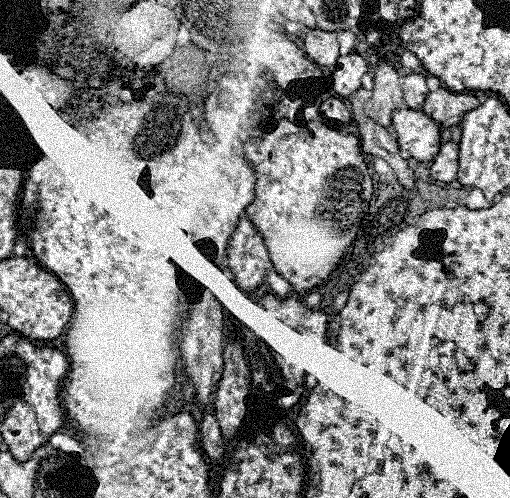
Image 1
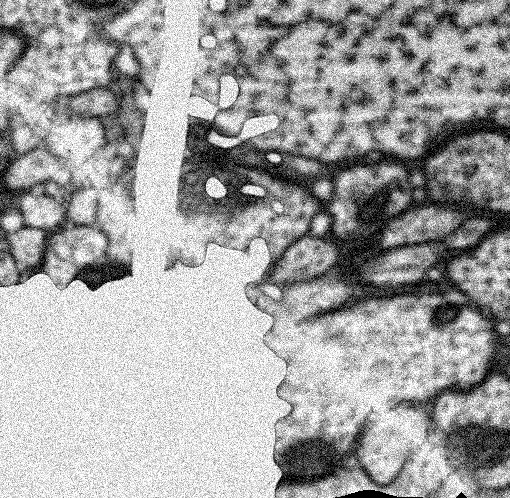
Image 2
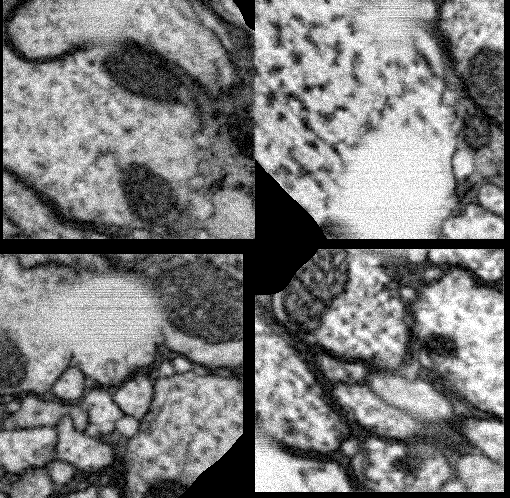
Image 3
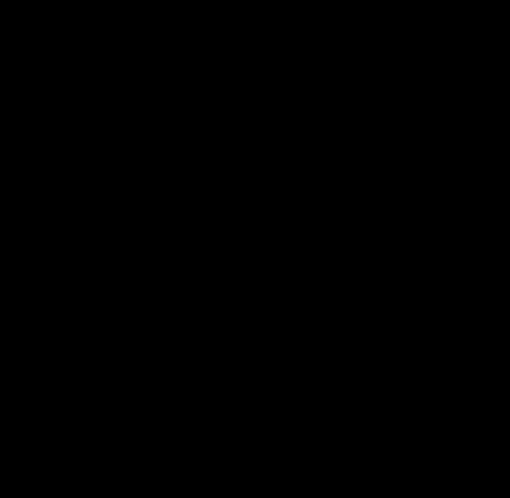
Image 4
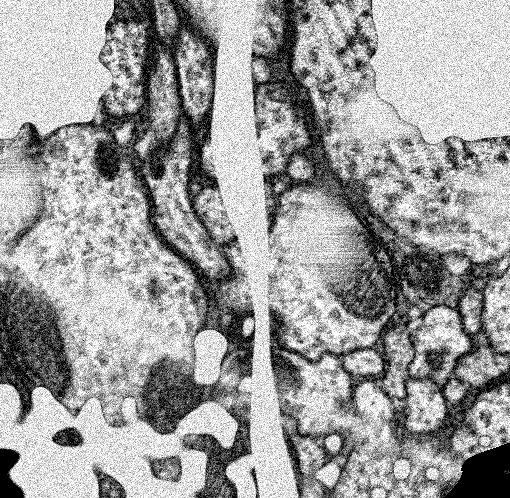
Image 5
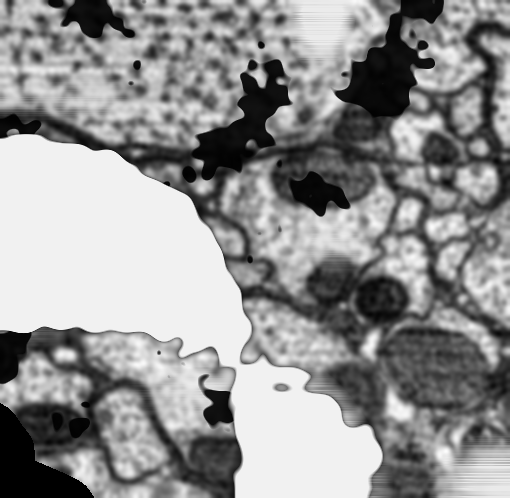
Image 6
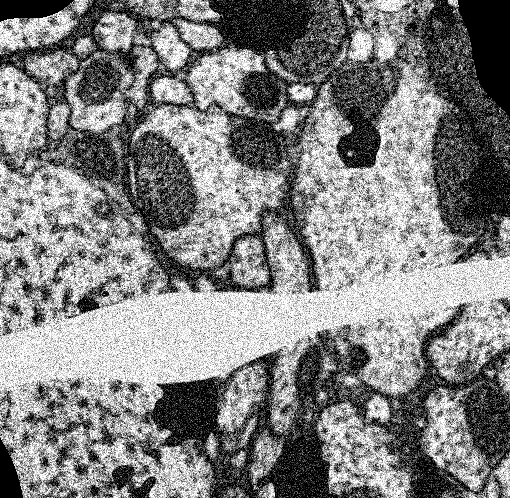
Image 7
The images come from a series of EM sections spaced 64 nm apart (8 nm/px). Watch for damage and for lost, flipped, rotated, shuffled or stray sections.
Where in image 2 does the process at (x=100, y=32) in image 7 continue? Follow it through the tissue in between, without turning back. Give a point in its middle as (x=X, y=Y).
(x=39, y=166)

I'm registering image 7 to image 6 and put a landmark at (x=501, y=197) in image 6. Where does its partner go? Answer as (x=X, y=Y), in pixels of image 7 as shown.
(x=125, y=8)

